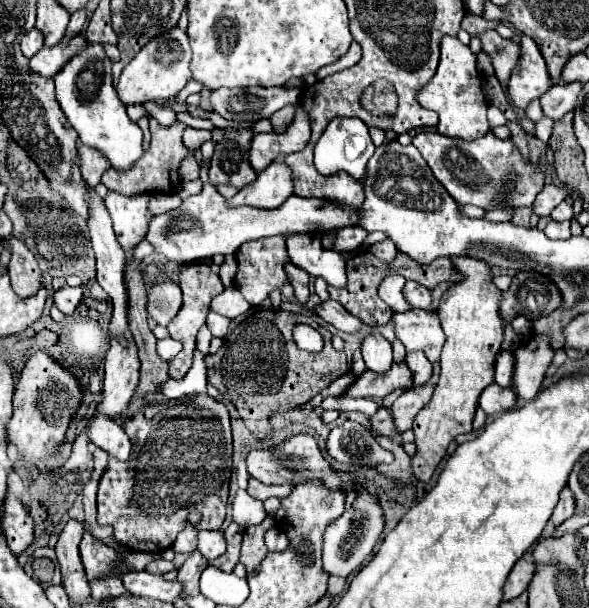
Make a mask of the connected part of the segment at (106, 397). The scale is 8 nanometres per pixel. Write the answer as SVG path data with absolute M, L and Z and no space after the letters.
M127 332L129 348L119 346L115 340L105 358L105 380L103 380L103 400L97 404L97 412L105 414L109 420L117 420L125 414L127 404L139 382L139 358L133 336Z

